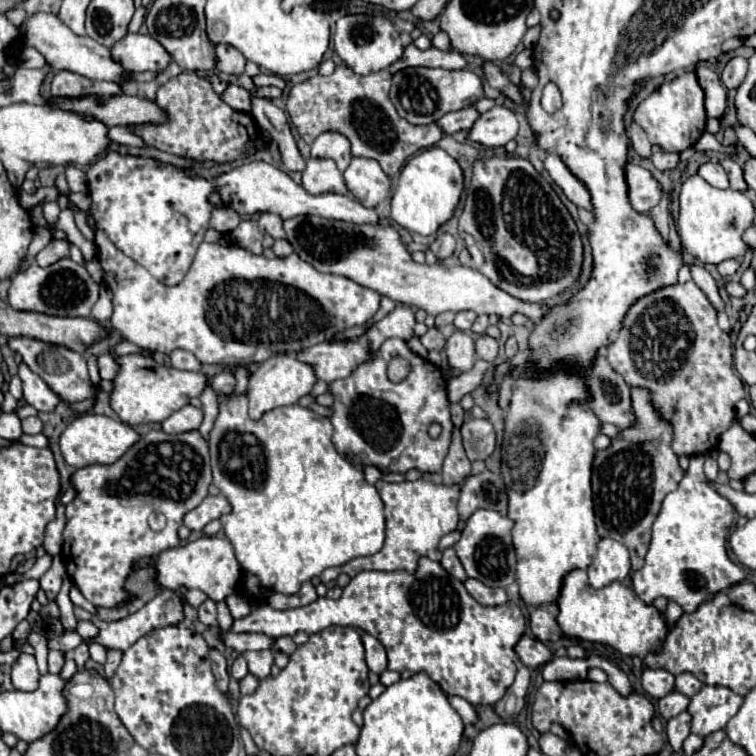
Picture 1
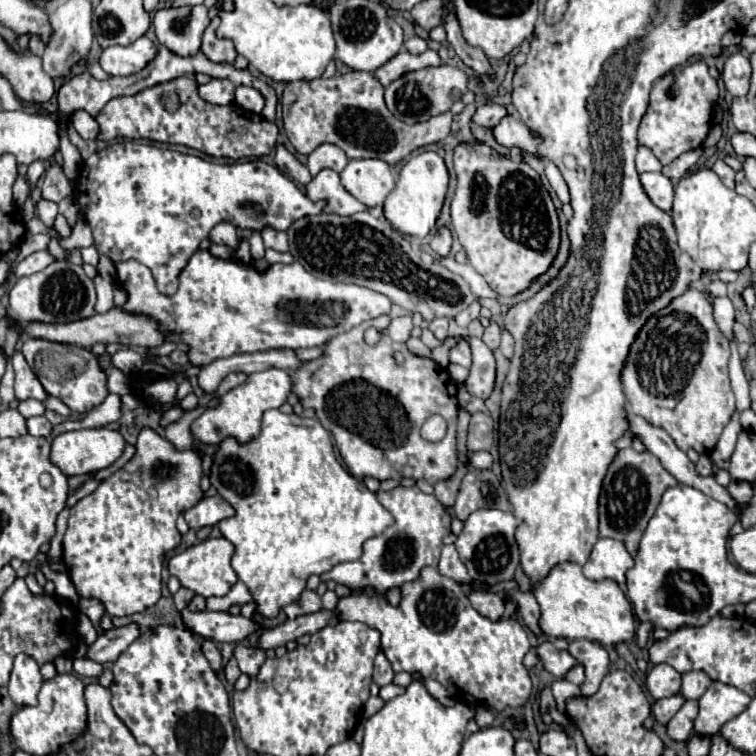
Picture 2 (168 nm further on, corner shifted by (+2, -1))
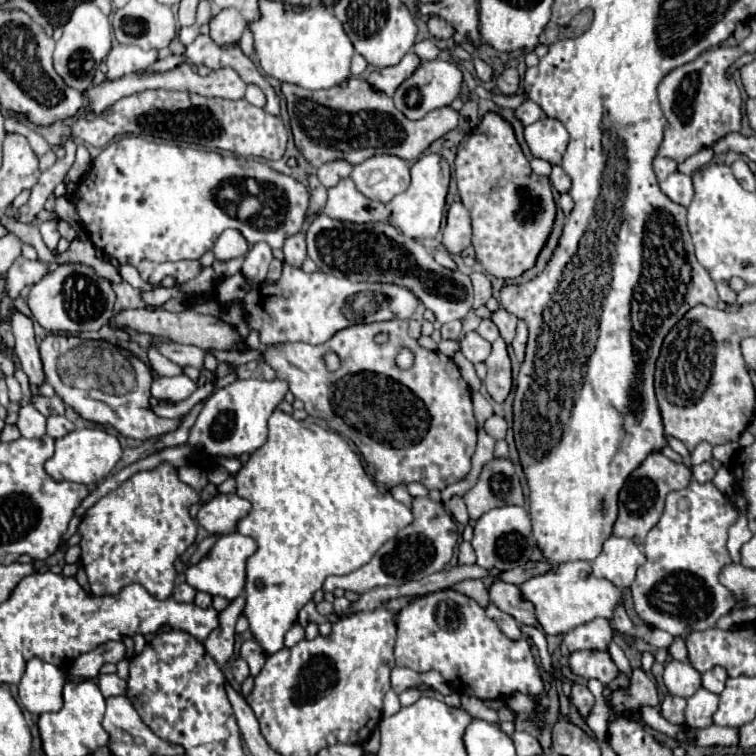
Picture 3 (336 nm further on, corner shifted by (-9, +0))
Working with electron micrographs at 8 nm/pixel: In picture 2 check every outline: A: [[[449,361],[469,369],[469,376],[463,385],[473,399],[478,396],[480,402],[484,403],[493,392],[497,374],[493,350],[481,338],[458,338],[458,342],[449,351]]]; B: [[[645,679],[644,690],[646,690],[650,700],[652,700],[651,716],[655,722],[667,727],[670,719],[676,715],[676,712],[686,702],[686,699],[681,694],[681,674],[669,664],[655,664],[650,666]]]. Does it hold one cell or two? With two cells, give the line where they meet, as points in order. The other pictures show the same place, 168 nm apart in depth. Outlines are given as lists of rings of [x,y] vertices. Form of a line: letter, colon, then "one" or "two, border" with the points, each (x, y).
A: two, border (466, 338), (471, 354), (469, 369)
B: two, border (680, 693), (666, 696), (652, 700)

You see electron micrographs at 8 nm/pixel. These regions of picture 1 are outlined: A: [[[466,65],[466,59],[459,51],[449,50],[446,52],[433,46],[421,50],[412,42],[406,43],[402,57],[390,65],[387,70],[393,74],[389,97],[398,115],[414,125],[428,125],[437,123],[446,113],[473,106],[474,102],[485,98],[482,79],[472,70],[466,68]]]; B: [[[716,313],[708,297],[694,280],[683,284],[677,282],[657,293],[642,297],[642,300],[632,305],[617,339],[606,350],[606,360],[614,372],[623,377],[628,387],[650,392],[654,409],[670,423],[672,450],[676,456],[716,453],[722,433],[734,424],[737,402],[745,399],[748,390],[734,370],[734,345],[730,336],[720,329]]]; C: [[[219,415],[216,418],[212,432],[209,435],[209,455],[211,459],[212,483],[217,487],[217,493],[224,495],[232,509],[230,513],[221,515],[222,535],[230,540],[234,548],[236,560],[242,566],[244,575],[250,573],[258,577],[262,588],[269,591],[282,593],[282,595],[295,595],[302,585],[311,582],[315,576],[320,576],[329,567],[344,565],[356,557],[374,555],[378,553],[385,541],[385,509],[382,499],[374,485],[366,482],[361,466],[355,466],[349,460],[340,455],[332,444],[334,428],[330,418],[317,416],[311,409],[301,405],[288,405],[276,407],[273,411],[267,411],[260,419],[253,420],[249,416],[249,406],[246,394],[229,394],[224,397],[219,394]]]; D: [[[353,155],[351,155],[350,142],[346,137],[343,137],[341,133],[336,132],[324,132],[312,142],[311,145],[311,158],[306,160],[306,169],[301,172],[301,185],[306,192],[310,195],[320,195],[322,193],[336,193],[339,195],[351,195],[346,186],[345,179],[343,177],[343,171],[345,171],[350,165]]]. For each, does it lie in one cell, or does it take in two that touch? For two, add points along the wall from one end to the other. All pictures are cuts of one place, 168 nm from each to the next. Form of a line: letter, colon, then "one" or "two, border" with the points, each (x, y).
A: two, border (465, 68), (446, 69), (410, 66), (393, 74)
B: one
C: one
D: two, border (311, 158), (324, 157), (332, 159), (342, 172)

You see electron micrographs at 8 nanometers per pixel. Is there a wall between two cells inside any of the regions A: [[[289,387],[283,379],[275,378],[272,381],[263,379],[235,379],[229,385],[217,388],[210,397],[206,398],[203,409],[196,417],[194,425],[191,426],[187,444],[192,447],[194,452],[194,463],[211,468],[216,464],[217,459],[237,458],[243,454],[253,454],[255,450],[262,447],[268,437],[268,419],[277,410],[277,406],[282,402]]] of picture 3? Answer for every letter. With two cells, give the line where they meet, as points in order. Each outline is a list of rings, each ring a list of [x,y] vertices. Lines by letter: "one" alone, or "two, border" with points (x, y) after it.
A: one

